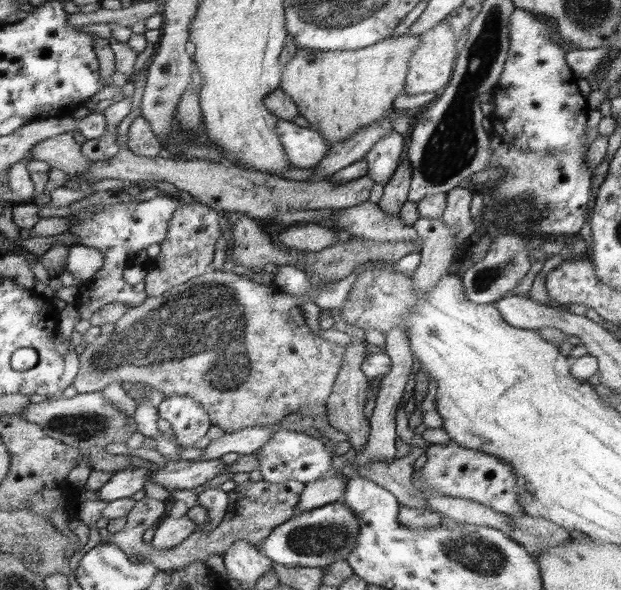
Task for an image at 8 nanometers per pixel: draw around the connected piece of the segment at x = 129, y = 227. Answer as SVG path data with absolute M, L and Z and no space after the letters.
M161 193L155 198L142 200L140 203L89 205L78 214L66 217L82 219L76 225L72 225L68 231L63 232L75 236L72 245L91 246L103 252L105 256L104 266L88 282L78 287L81 319L89 320L98 310L114 302L128 304L131 307L144 303L148 297L146 291L134 291L133 286L124 280L124 269L131 265L133 257L139 250L152 244L161 244L166 238L170 219L178 208L180 208L180 201L177 201L177 198Z

